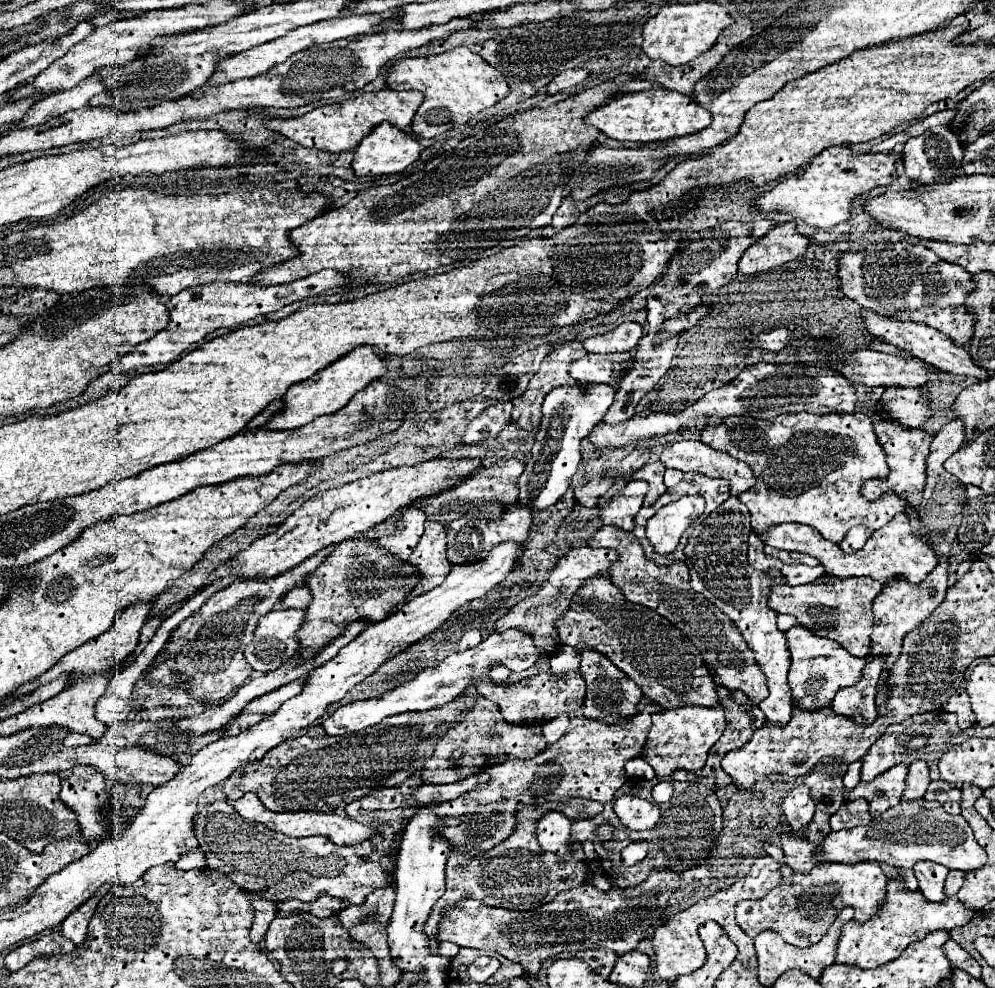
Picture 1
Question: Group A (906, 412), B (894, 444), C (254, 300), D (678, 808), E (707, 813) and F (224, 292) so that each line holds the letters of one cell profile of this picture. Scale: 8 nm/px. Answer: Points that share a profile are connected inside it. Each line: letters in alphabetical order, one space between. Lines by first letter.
A
B
C F
D E

